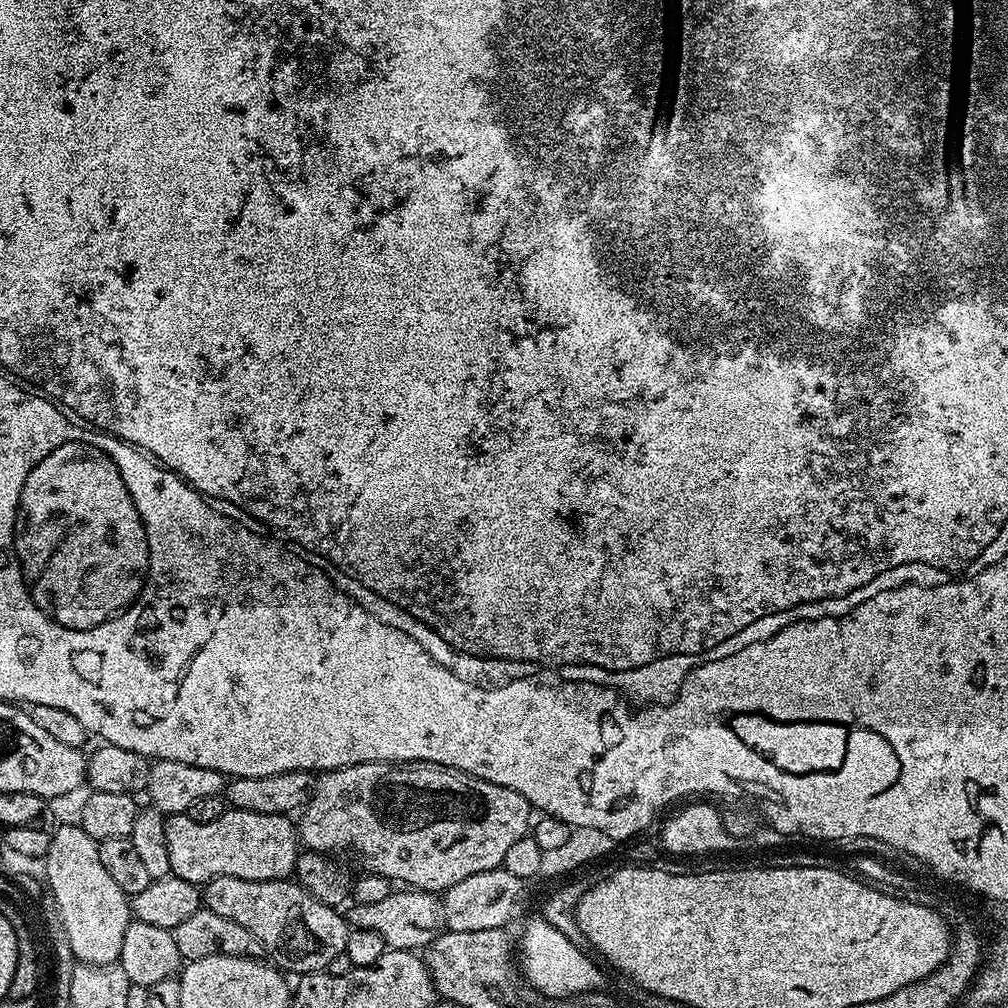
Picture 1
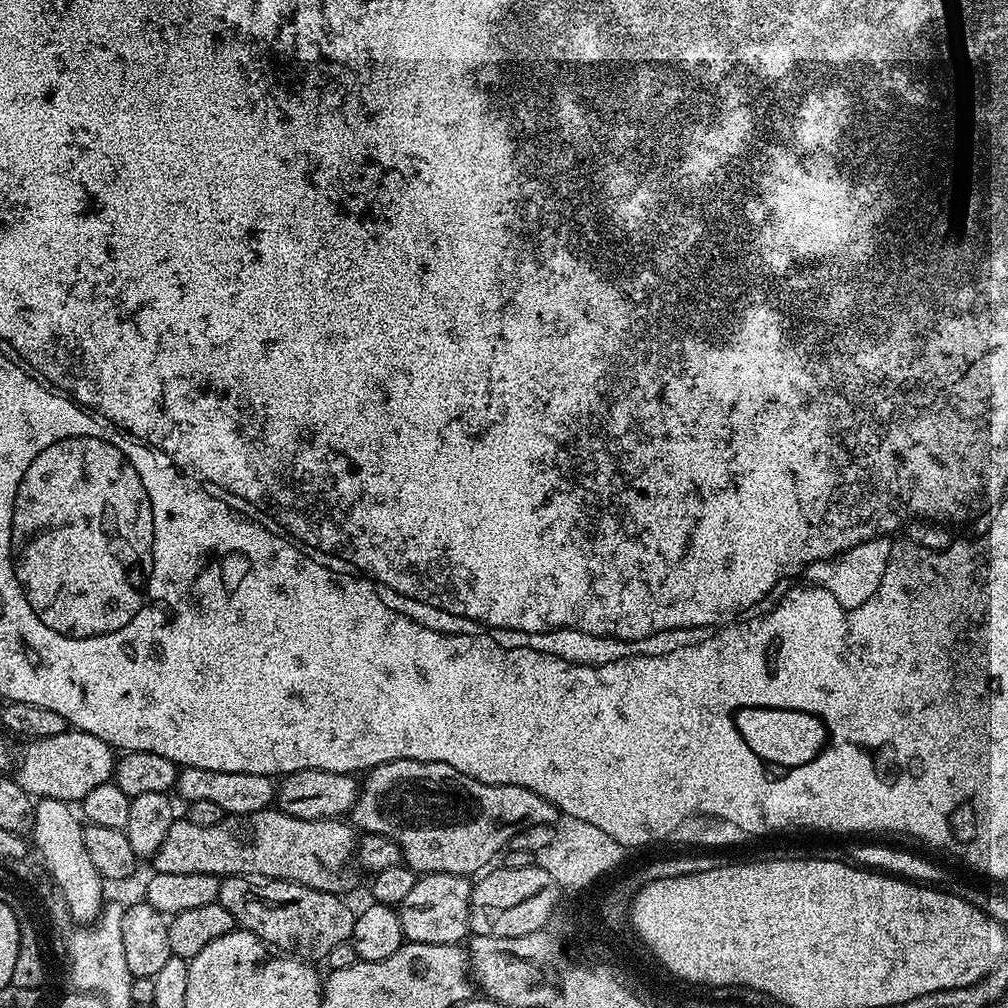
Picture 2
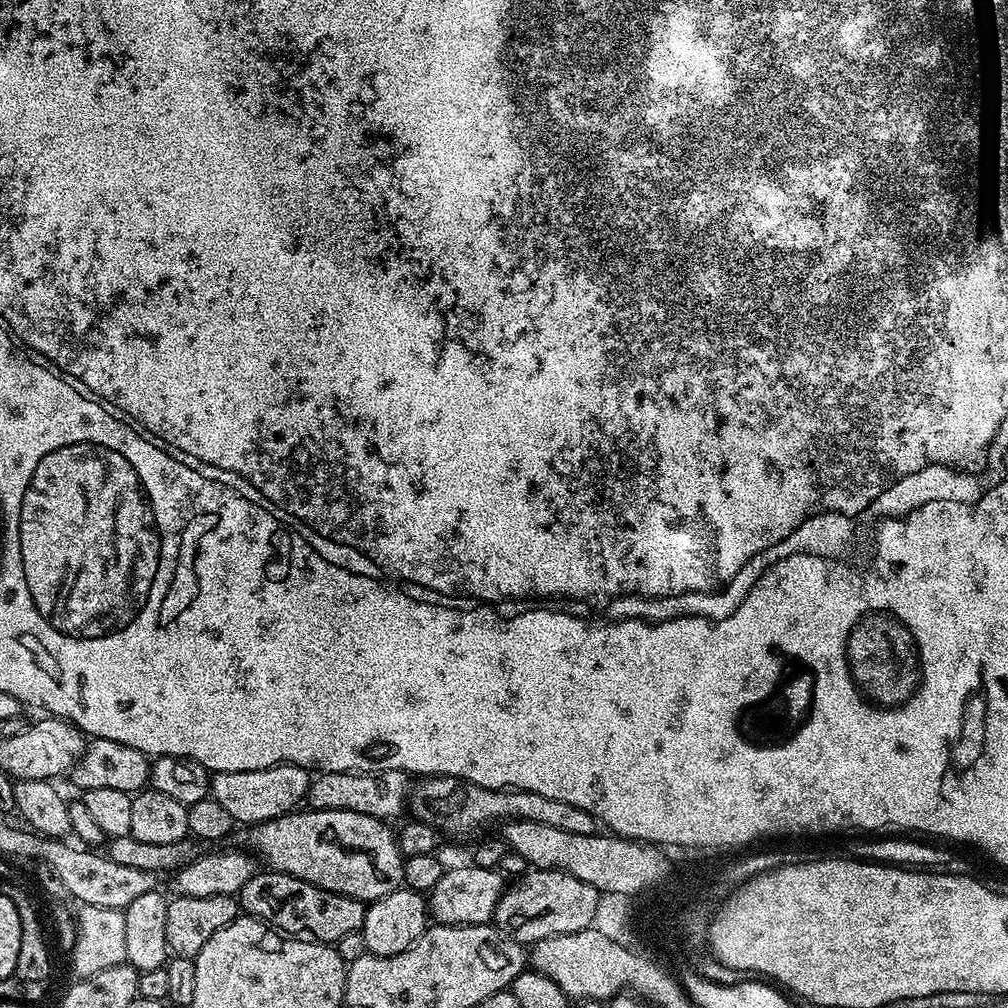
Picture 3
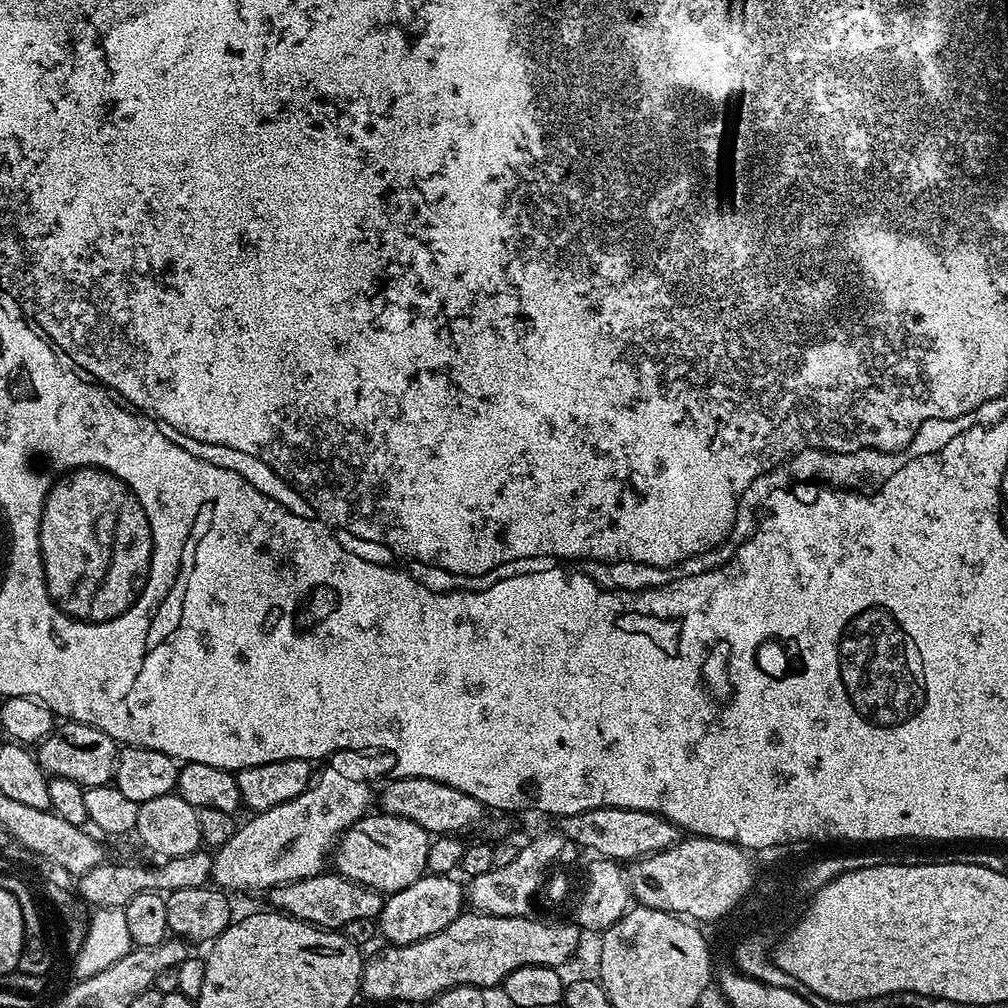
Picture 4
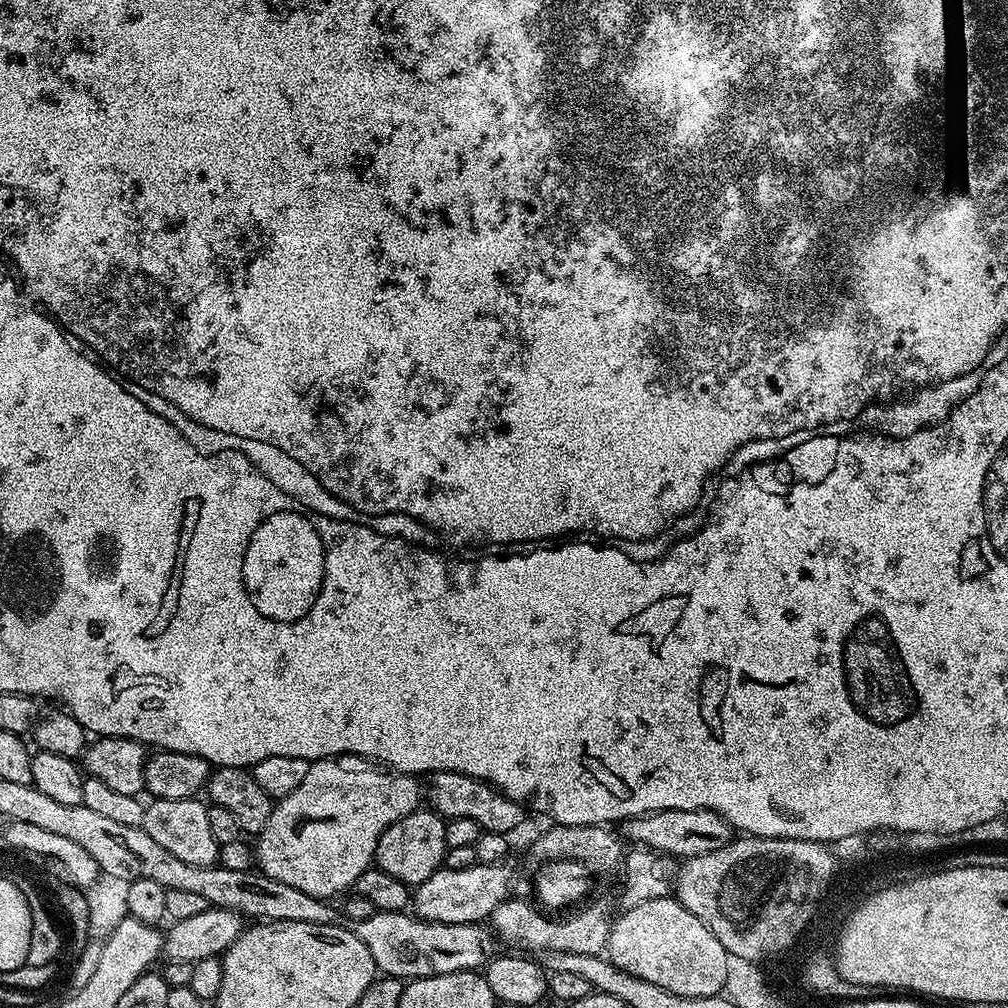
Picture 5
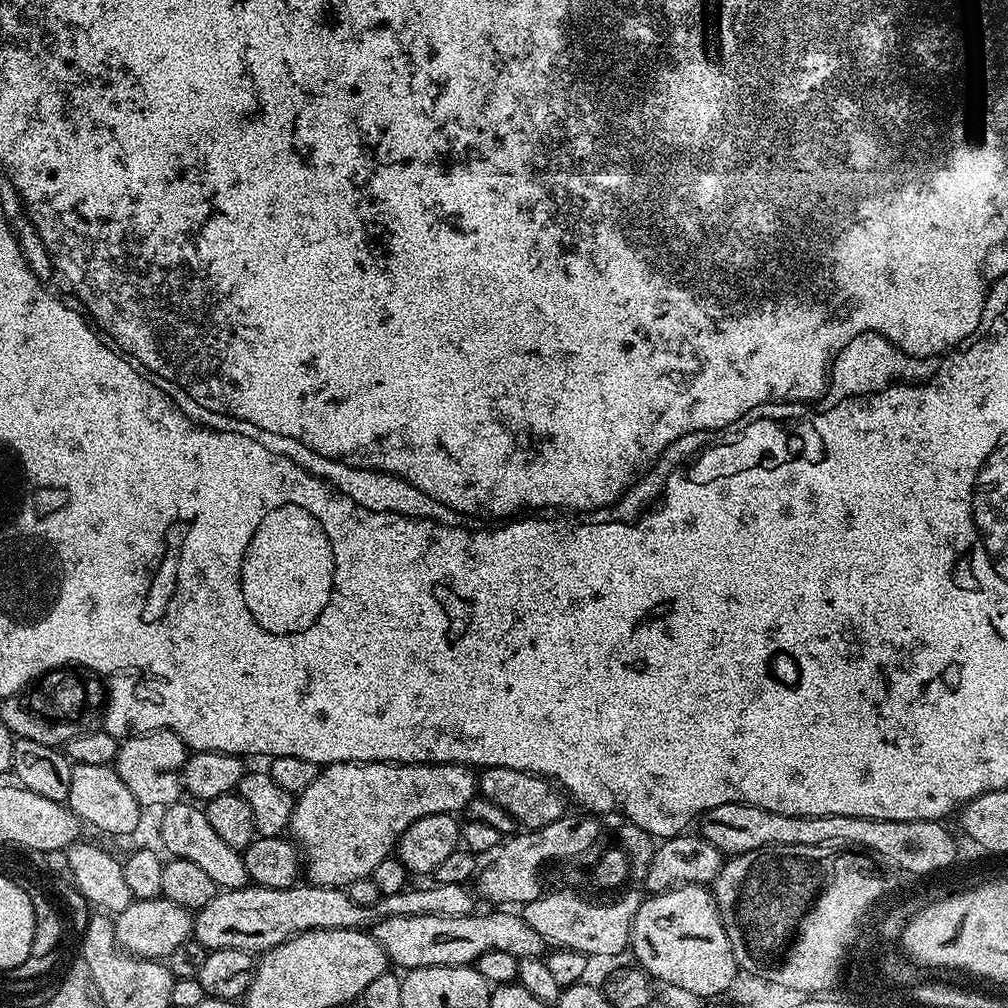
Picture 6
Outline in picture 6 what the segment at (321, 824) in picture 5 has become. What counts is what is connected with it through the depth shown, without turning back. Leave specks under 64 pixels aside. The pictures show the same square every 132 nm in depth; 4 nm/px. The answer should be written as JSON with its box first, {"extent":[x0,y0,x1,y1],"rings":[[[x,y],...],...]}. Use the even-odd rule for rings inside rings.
{"extent":[288,762,478,889],"rings":[[[373,762],[370,764],[330,764],[321,767],[317,771],[314,782],[306,786],[295,797],[296,805],[292,811],[292,817],[288,823],[291,839],[294,841],[301,857],[302,868],[307,879],[313,884],[323,888],[343,888],[347,889],[350,882],[358,882],[358,878],[371,876],[373,870],[387,856],[393,855],[394,849],[399,844],[402,834],[411,824],[418,822],[418,818],[426,818],[430,814],[453,814],[463,813],[464,807],[468,805],[478,795],[478,776],[469,765],[466,764],[398,764],[395,762]]]}

